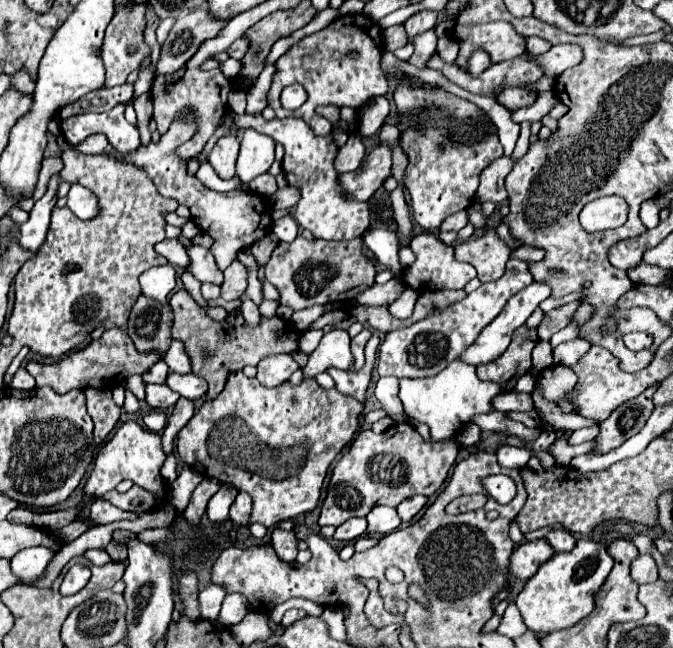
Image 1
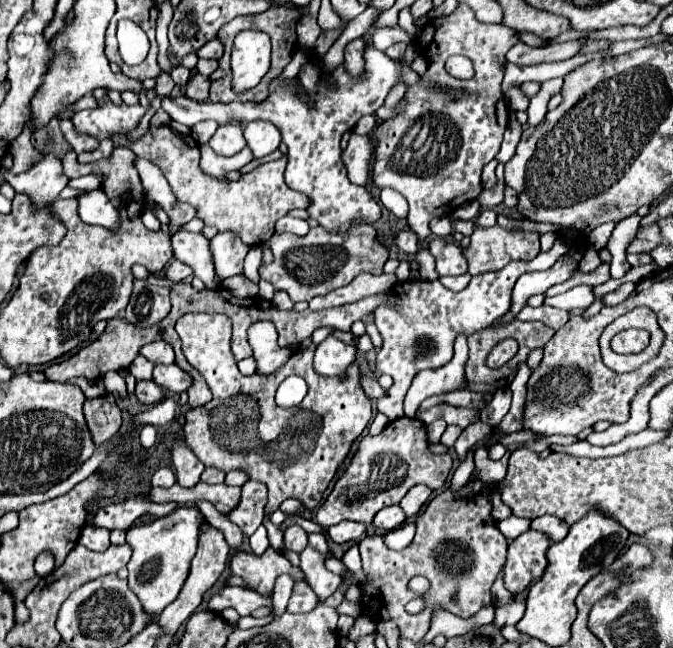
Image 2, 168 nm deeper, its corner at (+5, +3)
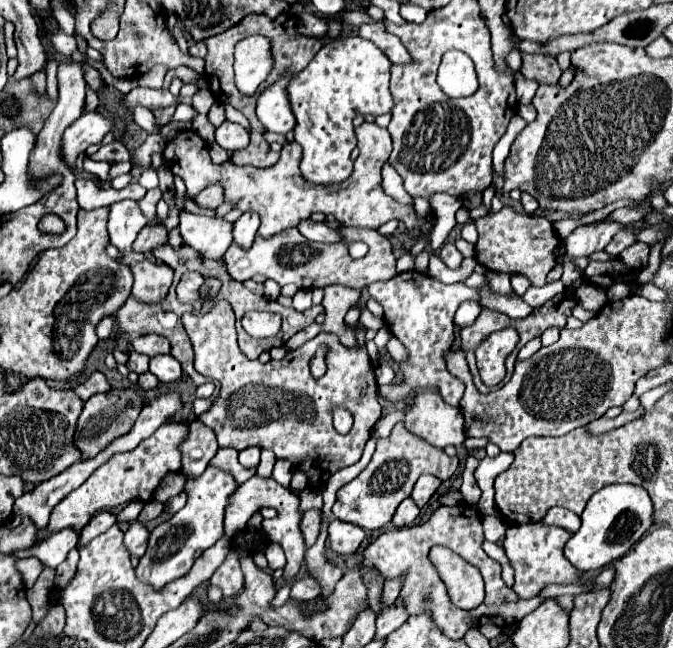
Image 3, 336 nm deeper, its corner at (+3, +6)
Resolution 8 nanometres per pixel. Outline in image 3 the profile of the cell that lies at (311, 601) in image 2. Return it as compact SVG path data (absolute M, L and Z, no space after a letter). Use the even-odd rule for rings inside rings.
M311 576L299 578L299 580L293 582L291 596L293 596L295 600L309 600L309 598L319 596L319 592L321 592L319 588L321 588L321 586L319 586L319 582L317 582L315 578L311 578Z

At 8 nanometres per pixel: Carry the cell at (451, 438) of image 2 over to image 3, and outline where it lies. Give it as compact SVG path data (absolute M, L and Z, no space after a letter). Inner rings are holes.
M427 390L415 394L411 406L405 410L403 424L409 432L437 448L449 444L461 446L465 442L461 410L447 404L439 392Z

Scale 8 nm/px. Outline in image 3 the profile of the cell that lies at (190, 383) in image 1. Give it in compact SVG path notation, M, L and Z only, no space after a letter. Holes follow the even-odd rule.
M159 354L151 358L149 372L153 372L161 382L175 382L181 378L181 364L171 354Z

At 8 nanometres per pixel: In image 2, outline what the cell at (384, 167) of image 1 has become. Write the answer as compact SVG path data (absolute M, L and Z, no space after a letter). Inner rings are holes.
M465 3L449 17L429 21L423 35L417 39L419 49L429 63L423 79L443 87L463 87L473 95L467 99L451 99L447 95L429 93L425 85L415 85L405 95L405 101L409 103L407 109L397 117L383 121L373 131L377 147L371 179L375 187L399 191L409 203L407 223L421 243L421 251L415 255L421 281L439 279L435 273L435 259L425 247L425 239L431 237L429 221L445 217L463 203L477 199L483 189L481 171L499 153L509 123L509 107L501 95L501 79L507 63L505 55L517 41L519 33L515 29L503 23L481 23ZM451 55L465 55L471 59L475 75L469 81L459 81L445 71L445 63ZM499 99L501 107L497 107Z

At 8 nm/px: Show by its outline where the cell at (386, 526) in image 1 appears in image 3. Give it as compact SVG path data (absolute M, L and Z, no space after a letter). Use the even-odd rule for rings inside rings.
M405 498L403 502L401 502L401 506L397 508L397 514L393 516L393 526L397 526L397 528L401 528L401 526L411 526L413 522L415 522L415 518L419 516L419 506L413 502L413 498Z

